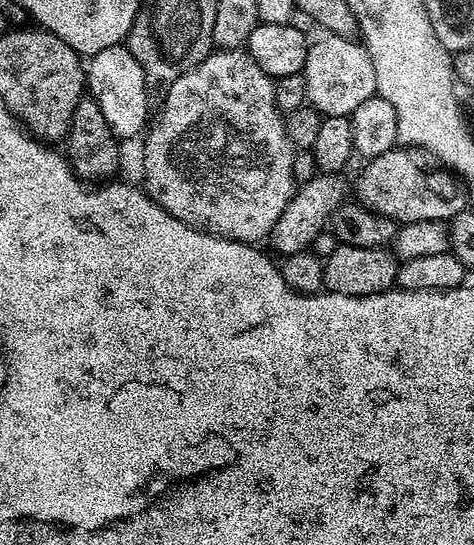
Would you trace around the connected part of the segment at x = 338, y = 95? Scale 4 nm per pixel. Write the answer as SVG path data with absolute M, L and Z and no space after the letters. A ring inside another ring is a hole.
M331 34L322 36L319 42L309 43L310 51L306 57L306 66L301 76L306 82L306 102L319 114L332 116L349 116L354 113L364 100L375 97L376 72L366 52L366 47L354 42L350 36L342 37Z

